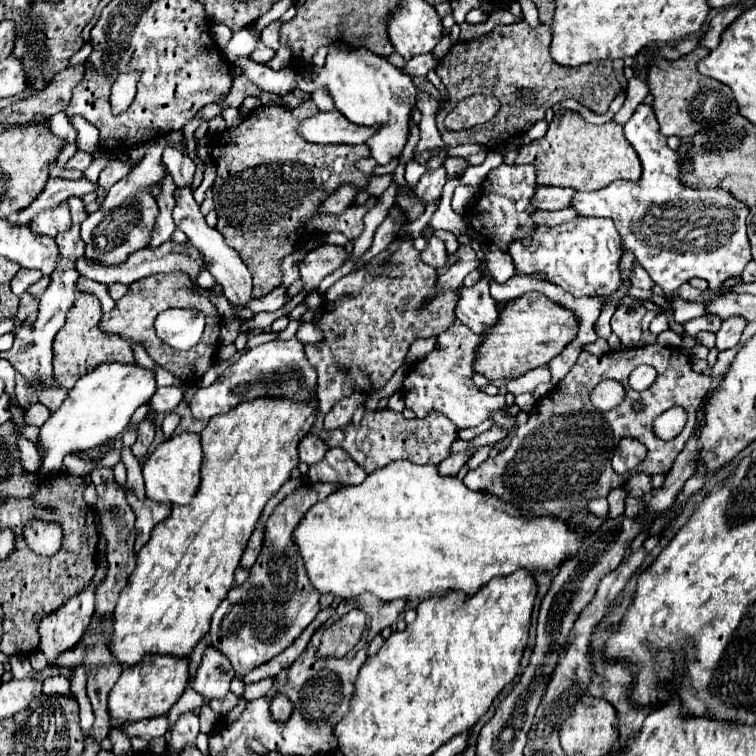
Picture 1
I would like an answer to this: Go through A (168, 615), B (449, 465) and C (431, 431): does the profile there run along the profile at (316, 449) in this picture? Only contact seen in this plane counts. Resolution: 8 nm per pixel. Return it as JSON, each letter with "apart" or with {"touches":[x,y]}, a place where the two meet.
{"A":{"touches":[297,446]},"B":"apart","C":{"touches":[323,441]}}

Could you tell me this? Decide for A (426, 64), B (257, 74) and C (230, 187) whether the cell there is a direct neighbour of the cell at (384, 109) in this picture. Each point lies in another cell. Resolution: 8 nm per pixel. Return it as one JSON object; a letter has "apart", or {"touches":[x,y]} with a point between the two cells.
{"A":{"touches":[405,73]},"B":{"touches":[295,78]},"C":{"touches":[368,148]}}

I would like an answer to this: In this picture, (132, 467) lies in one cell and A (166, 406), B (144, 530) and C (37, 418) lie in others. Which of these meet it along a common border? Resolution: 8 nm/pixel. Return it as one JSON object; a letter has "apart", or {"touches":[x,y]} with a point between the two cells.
{"A":"apart","B":{"touches":[136,497]},"C":"apart"}

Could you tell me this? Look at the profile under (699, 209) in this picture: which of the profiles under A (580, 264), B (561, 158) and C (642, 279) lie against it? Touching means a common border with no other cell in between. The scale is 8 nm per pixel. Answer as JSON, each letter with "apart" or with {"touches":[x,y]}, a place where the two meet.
{"A":{"touches":[608,220]},"B":{"touches":[621,179]},"C":{"touches":[646,271]}}

